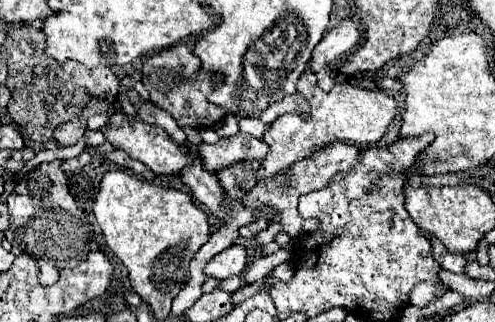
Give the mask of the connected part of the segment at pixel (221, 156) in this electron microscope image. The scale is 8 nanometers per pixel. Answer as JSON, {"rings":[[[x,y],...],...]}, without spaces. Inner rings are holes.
{"rings":[[[235,134],[231,138],[221,138],[217,144],[199,144],[199,154],[203,154],[203,168],[209,172],[221,170],[237,160],[261,160],[265,158],[269,146],[249,134]]]}

